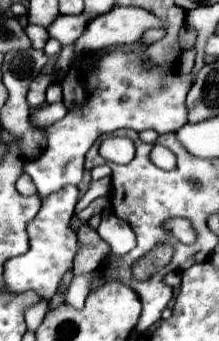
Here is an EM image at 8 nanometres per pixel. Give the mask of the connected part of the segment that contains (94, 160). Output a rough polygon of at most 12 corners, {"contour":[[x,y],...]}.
{"contour":[[101,135],[93,148],[87,152],[85,168],[95,168],[99,164],[109,164],[99,156],[99,145],[108,137]]}

